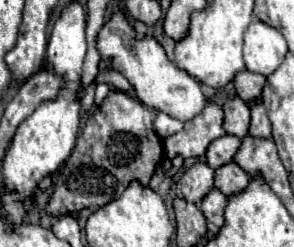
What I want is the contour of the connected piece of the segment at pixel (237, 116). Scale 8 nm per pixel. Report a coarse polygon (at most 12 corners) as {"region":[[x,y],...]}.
{"region":[[226,98],[224,130],[248,134],[250,108],[240,98]]}

